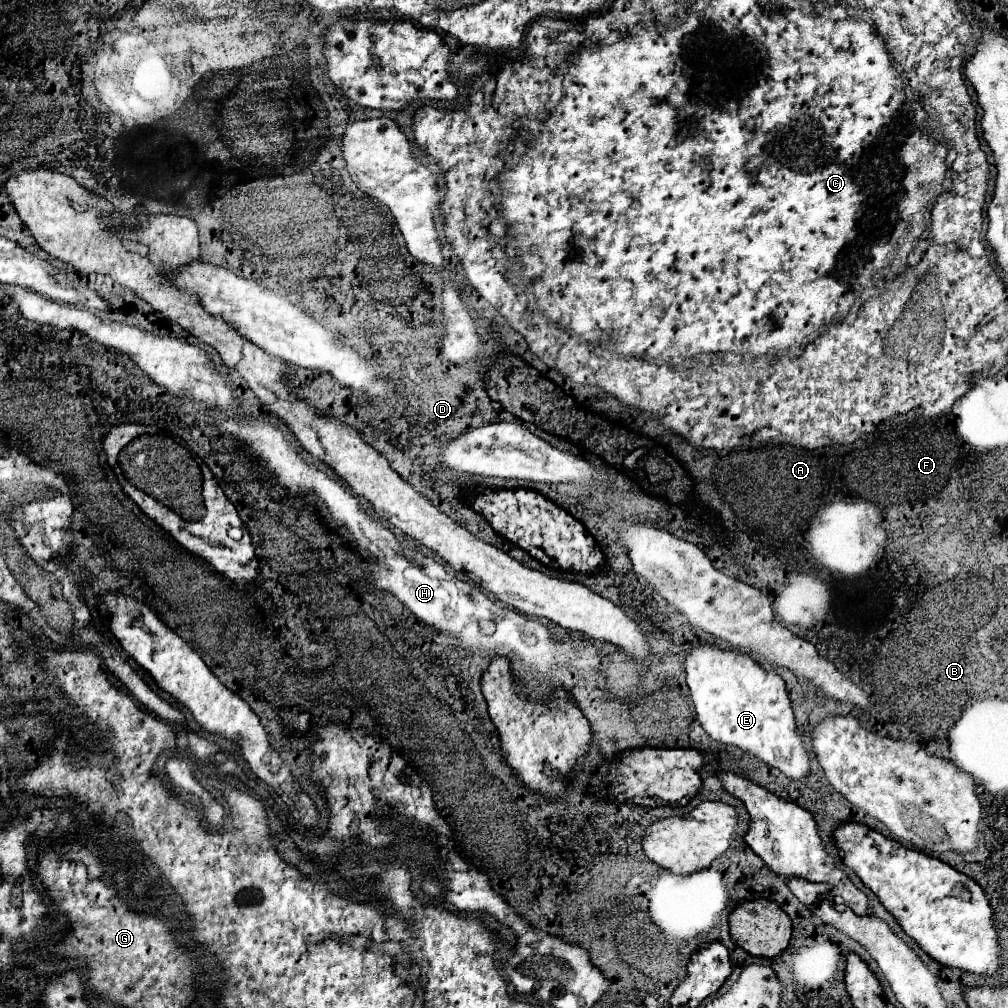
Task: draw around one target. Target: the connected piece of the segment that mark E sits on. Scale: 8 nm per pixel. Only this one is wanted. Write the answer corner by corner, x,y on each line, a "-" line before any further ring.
702,644
686,656
686,682
698,720
712,740
732,742
768,766
782,770
788,778
806,782
810,772
808,752
796,732
784,680
776,672
764,670
750,656

